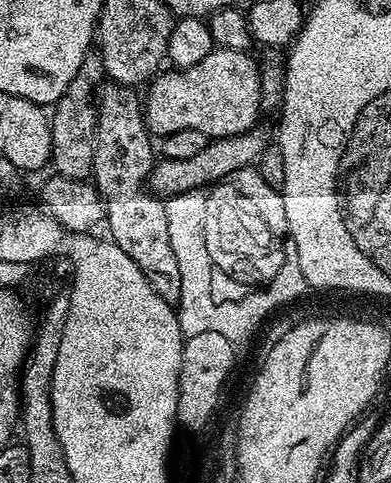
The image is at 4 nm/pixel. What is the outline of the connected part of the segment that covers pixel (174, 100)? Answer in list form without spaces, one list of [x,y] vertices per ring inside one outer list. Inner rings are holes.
[[[216,48],[205,60],[197,60],[197,64],[160,73],[150,83],[151,91],[145,94],[148,131],[155,136],[166,136],[182,129],[196,129],[214,140],[256,129],[255,121],[261,118],[261,80],[258,61],[251,56],[245,50]]]

